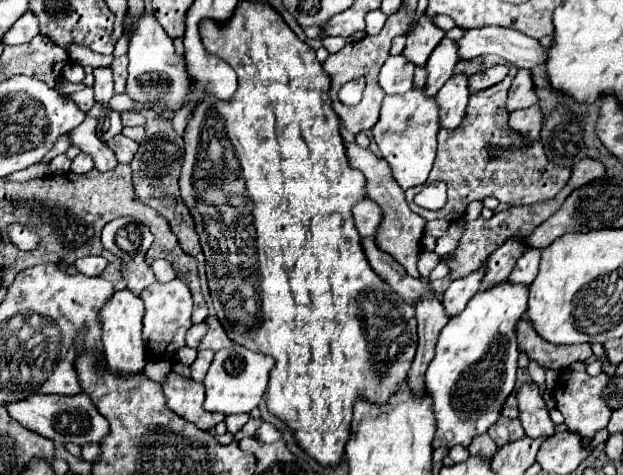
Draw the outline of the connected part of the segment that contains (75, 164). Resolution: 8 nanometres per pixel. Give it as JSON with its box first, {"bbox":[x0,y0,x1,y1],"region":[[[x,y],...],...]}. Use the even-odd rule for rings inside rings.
{"bbox":[72,153,94,173],"region":[[[80,153],[74,161],[72,161],[72,171],[74,173],[88,173],[90,169],[94,169],[94,161],[88,153]]]}

